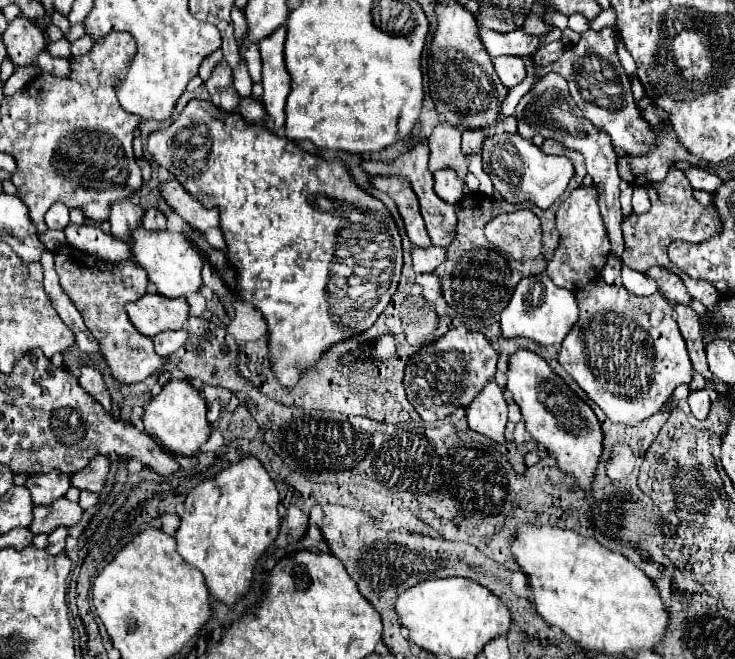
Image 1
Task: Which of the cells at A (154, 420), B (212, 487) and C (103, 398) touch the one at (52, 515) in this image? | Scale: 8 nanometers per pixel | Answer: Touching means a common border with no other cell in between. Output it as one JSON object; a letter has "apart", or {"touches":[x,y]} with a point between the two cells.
{"A":"apart","B":"apart","C":"apart"}

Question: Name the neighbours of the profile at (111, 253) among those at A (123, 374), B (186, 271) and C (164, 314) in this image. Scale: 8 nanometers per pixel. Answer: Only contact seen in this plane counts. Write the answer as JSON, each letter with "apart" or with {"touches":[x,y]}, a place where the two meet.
{"A":{"touches":[95,256]},"B":{"touches":[130,250]},"C":"apart"}

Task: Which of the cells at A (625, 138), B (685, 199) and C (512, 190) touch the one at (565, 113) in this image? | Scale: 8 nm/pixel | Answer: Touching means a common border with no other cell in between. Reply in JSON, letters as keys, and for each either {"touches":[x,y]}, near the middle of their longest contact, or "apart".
{"A":{"touches":[580,108]},"B":{"touches":[622,236]},"C":{"touches":[523,137]}}

